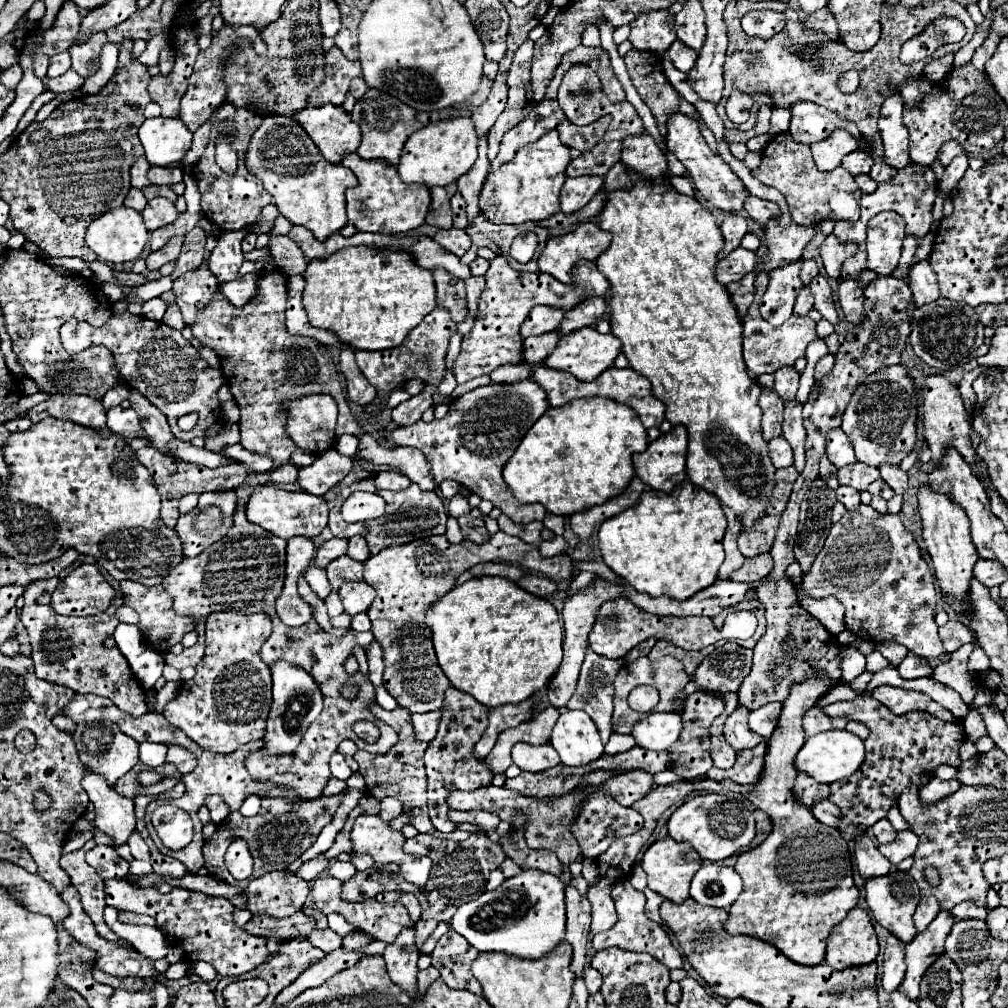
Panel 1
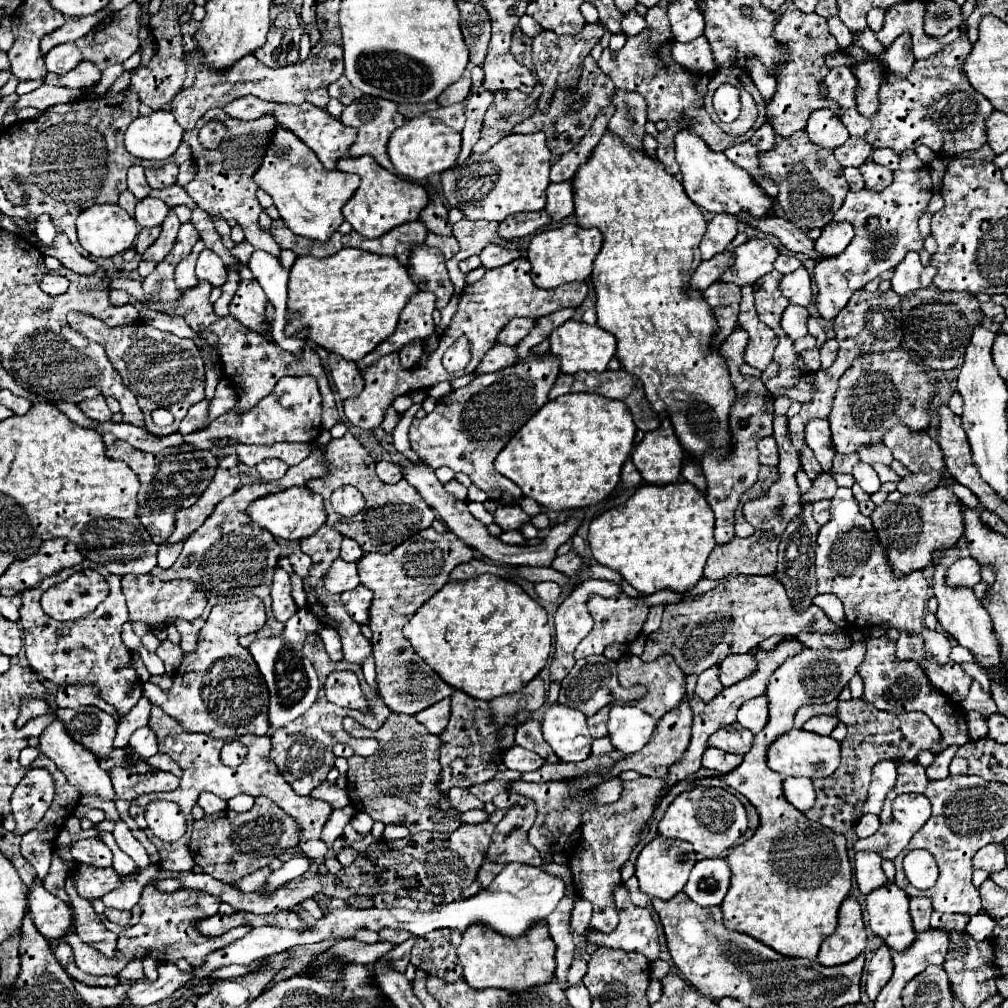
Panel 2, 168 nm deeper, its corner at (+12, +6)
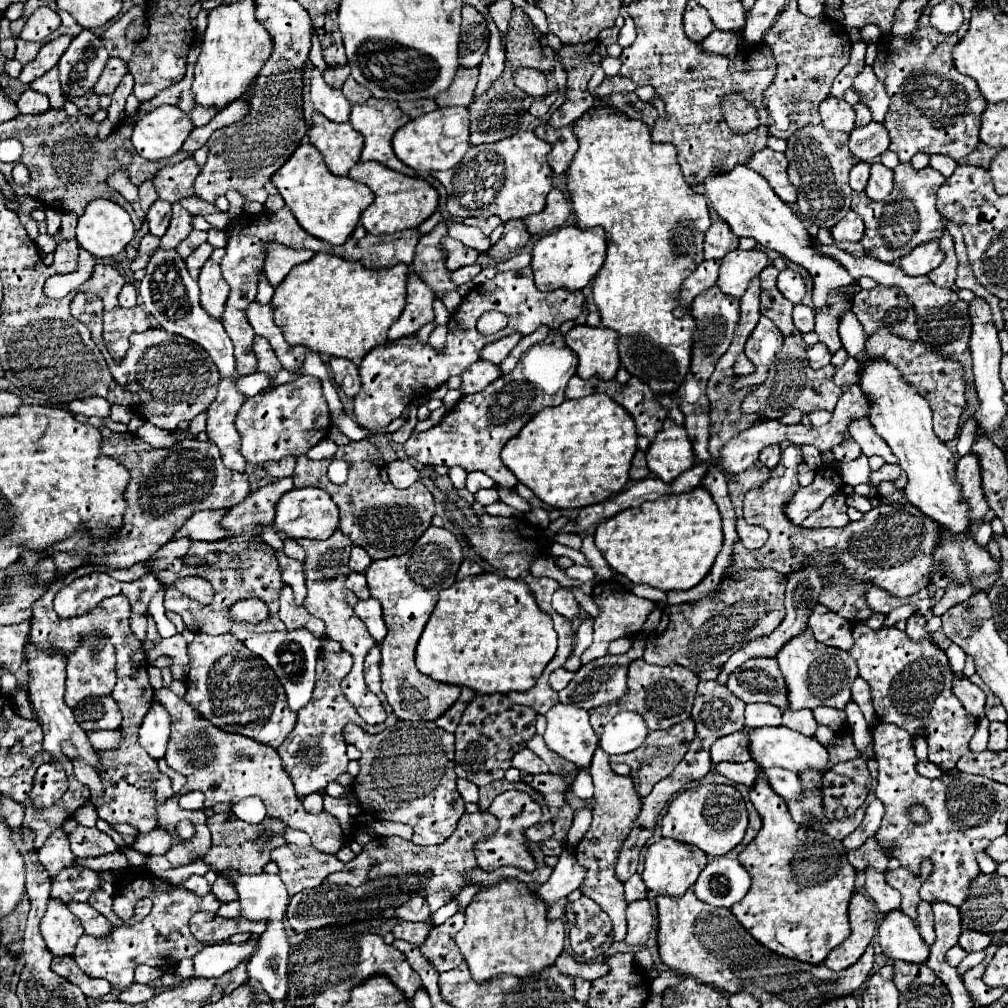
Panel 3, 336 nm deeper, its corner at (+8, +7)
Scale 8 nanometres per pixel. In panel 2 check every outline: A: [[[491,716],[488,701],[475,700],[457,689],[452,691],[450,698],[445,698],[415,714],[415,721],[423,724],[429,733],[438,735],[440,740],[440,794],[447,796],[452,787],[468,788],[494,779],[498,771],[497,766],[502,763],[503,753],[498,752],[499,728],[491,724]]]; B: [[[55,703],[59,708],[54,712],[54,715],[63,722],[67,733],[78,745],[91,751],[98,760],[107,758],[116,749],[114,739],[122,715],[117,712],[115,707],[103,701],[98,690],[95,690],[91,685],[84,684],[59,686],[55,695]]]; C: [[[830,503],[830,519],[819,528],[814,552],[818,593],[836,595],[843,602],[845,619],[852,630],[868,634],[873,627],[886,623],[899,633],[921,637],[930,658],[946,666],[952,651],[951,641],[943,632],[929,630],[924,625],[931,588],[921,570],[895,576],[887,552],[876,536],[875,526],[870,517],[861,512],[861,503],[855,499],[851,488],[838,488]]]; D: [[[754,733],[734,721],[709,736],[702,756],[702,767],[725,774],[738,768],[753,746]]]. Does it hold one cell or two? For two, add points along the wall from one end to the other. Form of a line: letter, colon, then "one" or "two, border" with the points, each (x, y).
A: two, border (450, 698), (449, 716), (445, 727), (438, 736)
B: two, border (59, 708), (68, 707), (75, 709), (86, 705), (97, 706), (109, 713), (117, 722)
C: one
D: two, border (708, 746), (711, 745), (723, 751), (738, 753), (742, 756)

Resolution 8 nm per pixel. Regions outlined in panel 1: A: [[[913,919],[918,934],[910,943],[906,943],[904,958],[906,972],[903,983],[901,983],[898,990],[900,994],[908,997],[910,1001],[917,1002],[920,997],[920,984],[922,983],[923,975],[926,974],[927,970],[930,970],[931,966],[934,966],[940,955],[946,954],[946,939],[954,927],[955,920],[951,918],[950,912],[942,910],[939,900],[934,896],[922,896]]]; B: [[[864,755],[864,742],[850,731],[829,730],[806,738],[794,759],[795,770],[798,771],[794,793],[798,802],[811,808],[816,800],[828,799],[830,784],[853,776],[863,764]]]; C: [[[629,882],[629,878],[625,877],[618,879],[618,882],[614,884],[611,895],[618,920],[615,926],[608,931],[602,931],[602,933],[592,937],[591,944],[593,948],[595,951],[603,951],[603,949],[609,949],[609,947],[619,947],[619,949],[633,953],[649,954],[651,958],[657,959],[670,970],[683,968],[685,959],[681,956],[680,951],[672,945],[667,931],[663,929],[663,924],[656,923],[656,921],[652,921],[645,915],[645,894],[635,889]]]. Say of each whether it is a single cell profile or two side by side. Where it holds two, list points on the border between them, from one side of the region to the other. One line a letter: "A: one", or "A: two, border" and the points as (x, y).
A: two, border (941, 909), (925, 929), (918, 932)
B: two, border (798, 772), (806, 773), (817, 782), (829, 785)
C: one

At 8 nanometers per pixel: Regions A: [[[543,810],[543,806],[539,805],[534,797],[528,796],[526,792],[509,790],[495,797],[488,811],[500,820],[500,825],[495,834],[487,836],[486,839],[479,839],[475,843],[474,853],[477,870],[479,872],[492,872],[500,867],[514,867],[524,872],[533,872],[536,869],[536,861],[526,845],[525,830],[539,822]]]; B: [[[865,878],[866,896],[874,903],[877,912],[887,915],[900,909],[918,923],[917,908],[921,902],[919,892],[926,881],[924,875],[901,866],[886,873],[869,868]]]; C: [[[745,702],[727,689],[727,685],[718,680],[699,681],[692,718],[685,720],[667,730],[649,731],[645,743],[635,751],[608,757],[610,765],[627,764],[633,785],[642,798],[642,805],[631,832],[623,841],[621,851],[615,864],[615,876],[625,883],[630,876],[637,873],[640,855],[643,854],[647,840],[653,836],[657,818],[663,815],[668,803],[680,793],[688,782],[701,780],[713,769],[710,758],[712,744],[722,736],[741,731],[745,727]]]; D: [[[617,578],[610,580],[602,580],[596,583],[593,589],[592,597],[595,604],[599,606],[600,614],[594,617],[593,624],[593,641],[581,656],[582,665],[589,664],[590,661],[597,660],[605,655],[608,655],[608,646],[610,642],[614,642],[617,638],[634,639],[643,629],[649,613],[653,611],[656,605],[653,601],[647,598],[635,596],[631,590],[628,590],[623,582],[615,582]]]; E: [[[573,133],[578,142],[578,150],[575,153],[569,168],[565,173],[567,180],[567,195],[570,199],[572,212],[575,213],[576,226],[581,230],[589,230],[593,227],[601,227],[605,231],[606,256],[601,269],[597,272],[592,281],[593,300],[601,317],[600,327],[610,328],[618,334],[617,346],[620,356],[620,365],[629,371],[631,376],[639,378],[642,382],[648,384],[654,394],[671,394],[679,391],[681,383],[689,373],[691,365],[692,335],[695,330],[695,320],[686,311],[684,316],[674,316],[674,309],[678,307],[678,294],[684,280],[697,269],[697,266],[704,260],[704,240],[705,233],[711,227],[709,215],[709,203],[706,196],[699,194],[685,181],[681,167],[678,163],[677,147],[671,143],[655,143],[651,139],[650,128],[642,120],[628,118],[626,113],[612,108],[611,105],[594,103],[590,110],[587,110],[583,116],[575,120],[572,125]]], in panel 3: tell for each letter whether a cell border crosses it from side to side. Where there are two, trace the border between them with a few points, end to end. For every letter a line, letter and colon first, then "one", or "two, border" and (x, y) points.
A: one
B: two, border (885, 873), (884, 879), (900, 895), (900, 908)
C: two, border (692, 718), (695, 724), (695, 732), (684, 756), (672, 771), (661, 779), (642, 799)
D: one
E: one

